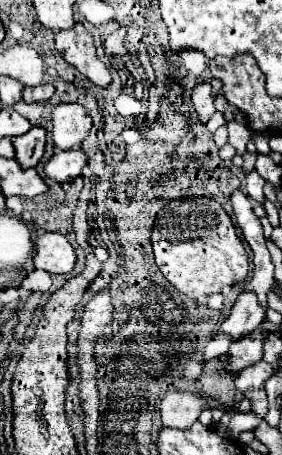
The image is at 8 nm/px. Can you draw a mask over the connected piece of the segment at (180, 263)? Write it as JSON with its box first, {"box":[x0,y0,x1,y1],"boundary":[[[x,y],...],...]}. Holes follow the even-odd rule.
{"box":[151,197,247,301],"boundary":[[[181,197],[177,201],[163,203],[161,211],[155,217],[151,235],[153,257],[163,277],[193,301],[211,293],[221,293],[221,289],[227,285],[233,287],[237,283],[243,283],[247,275],[247,251],[235,233],[231,217],[217,201],[209,197]],[[175,247],[181,247],[181,259],[175,257],[175,253],[157,253],[159,249],[175,251]]]}

